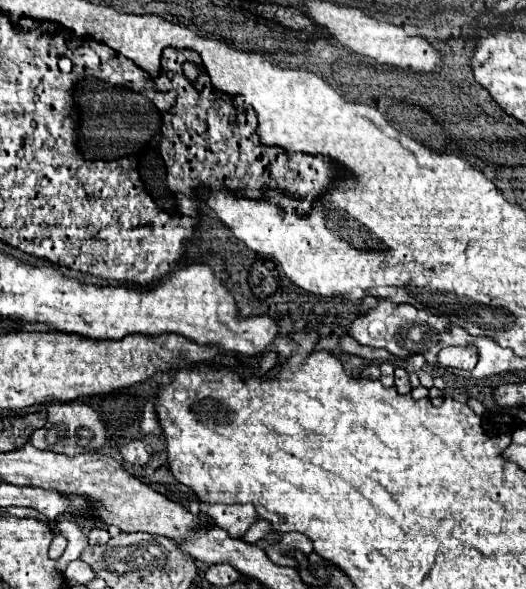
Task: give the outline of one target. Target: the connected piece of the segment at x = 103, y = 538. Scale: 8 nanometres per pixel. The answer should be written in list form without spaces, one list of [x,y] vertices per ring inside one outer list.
[[[95,527],[89,531],[89,545],[103,545],[109,539],[111,537],[109,537],[109,531],[105,527]]]

